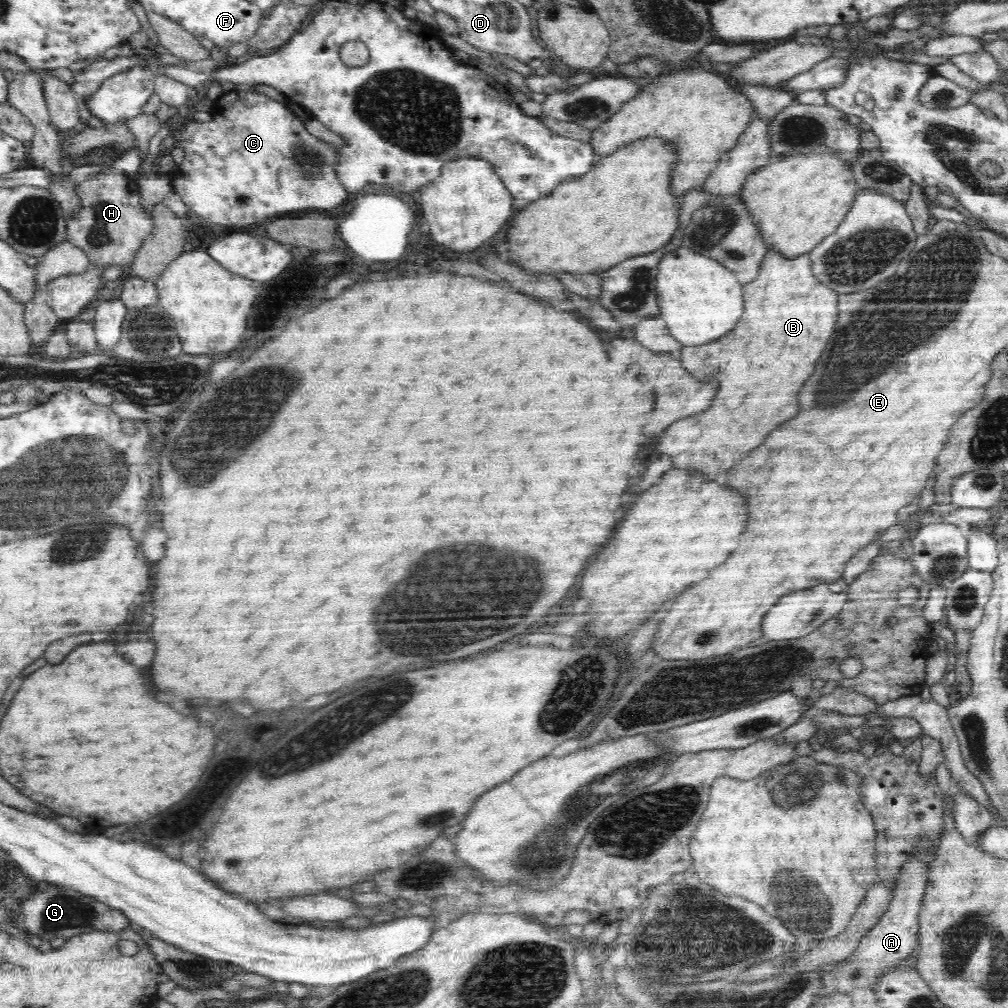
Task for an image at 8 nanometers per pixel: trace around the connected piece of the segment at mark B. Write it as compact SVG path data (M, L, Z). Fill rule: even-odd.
M769 248L762 264L760 264L760 272L758 273L758 276L756 276L750 284L744 284L744 302L746 302L746 304L744 304L744 316L740 316L738 328L736 328L734 332L728 334L728 336L724 336L724 338L712 342L712 344L707 343L699 345L698 347L683 347L677 353L680 363L682 363L682 367L688 370L694 378L697 378L698 380L710 380L710 378L716 378L716 380L718 380L720 386L718 386L718 392L716 392L716 396L714 396L714 400L720 400L720 402L712 402L712 406L710 406L708 410L694 414L694 416L690 416L690 418L678 420L676 424L672 424L672 426L666 428L664 436L662 436L660 442L656 444L656 450L658 450L660 454L670 456L672 466L674 466L673 469L700 472L706 480L716 480L720 472L732 468L738 460L744 460L744 458L748 456L748 452L754 450L756 446L760 446L760 444L764 442L764 438L766 438L766 436L768 436L778 424L790 420L790 418L796 416L796 412L800 410L800 406L798 406L798 392L800 392L802 384L812 376L812 372L814 372L814 368L816 368L816 362L818 362L822 350L826 348L826 342L830 340L830 336L832 336L832 332L834 332L834 324L836 324L836 316L838 316L838 304L836 304L836 300L838 300L839 293L832 292L830 288L822 286L822 284L814 278L814 273L810 270L810 262L810 253L796 256L796 258L786 258L775 248Z

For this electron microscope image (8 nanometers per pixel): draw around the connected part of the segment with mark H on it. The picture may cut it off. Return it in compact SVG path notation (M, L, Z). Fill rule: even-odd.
M108 167L88 180L79 182L76 193L80 199L80 210L67 216L66 241L80 247L88 255L89 263L104 268L118 265L122 267L122 277L127 276L135 254L153 229L151 212L143 210L136 182L124 171Z

